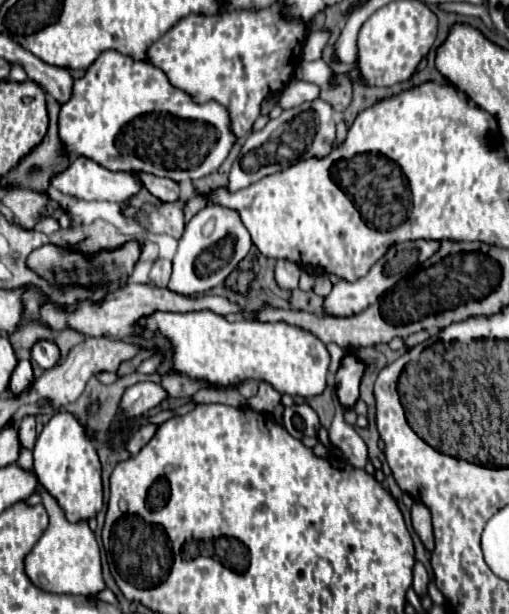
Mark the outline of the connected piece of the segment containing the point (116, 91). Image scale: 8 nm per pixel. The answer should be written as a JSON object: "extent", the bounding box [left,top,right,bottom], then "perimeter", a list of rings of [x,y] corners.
{"extent":[59,50,235,182],"perimeter":[[[115,50],[103,52],[73,84],[71,98],[61,104],[59,140],[67,156],[85,156],[109,170],[147,172],[175,182],[197,180],[215,172],[227,158],[235,136],[227,128],[227,110],[217,102],[195,104],[183,90],[173,88],[167,76],[147,62],[137,62]]]}

